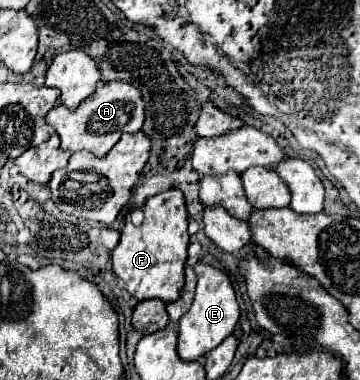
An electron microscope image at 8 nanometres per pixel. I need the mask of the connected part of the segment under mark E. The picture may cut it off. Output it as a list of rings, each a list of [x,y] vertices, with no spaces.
[[[196,264],[194,270],[198,276],[196,296],[192,308],[178,322],[178,356],[184,362],[196,362],[200,356],[216,348],[228,334],[234,332],[234,326],[238,324],[240,318],[240,308],[228,274],[224,270],[204,264]]]

